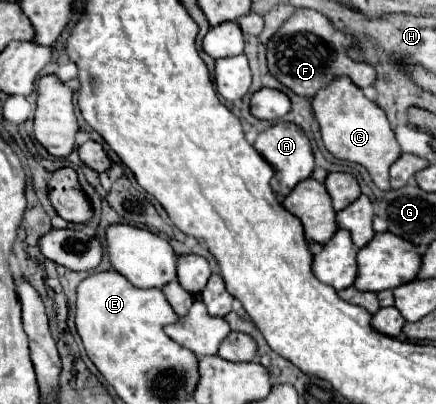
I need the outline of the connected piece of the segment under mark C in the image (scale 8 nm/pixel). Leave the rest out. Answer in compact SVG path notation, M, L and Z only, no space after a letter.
M338 78L326 90L320 90L312 98L312 110L320 124L326 150L340 160L362 164L380 190L390 190L390 166L398 160L402 150L384 110L368 100L350 78Z

